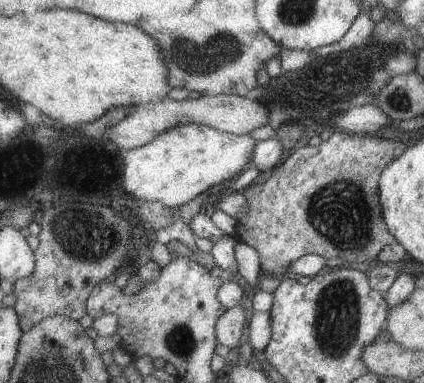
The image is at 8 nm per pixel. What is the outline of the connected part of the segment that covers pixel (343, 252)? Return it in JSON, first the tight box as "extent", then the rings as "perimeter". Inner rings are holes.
{"extent":[234,130,403,277],"perimeter":[[[337,130],[331,131],[329,138],[319,146],[306,145],[293,150],[283,162],[271,168],[267,180],[241,190],[247,202],[247,214],[236,219],[234,238],[259,254],[261,274],[272,277],[284,277],[287,266],[307,254],[325,259],[339,257],[349,267],[352,264],[369,266],[376,263],[377,252],[394,242],[381,215],[377,192],[379,174],[403,150],[401,142]]]}

